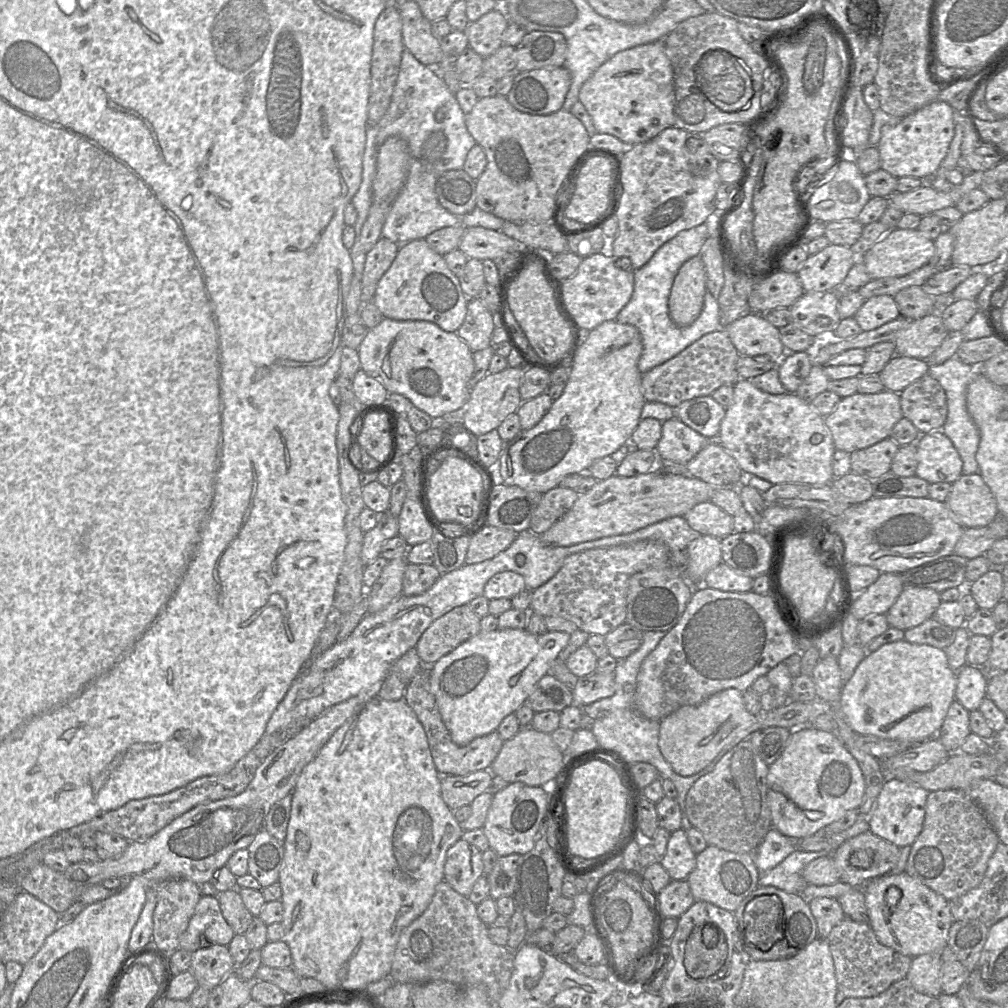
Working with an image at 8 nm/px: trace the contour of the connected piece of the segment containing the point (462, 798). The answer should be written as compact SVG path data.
M489 769L468 775L441 776L441 795L446 805L456 810L482 794L491 784L493 774Z

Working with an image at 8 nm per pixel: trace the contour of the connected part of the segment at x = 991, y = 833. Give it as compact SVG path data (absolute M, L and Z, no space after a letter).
M963 789L930 791L923 828L911 845L906 872L948 901L977 887L1000 840L981 808Z

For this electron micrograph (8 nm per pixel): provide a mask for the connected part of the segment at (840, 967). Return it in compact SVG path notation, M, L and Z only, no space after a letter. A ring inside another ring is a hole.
M845 917L833 927L826 940L834 962L838 991L843 992L848 998L877 996L887 990L893 983L906 978L910 970L913 958L881 944L868 923L856 922L849 917Z

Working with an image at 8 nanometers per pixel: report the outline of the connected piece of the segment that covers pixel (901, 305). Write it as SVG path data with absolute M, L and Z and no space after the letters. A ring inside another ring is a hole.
M920 286L900 290L894 300L900 315L908 319L920 319L937 311L937 299L924 292Z

